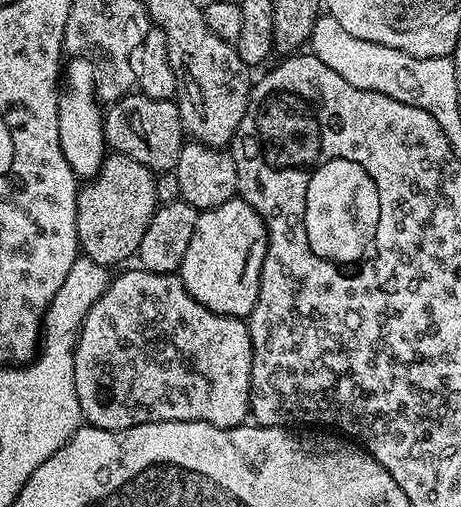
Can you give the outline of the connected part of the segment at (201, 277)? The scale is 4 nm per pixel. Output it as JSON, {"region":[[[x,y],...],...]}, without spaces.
{"region":[[[237,197],[226,201],[226,205],[218,205],[214,209],[206,209],[197,214],[194,237],[190,237],[190,246],[186,249],[186,257],[182,257],[178,274],[190,297],[206,305],[206,309],[219,315],[247,320],[249,313],[254,309],[254,301],[258,301],[262,261],[266,257],[267,248],[268,230],[263,217],[245,199]]]}

